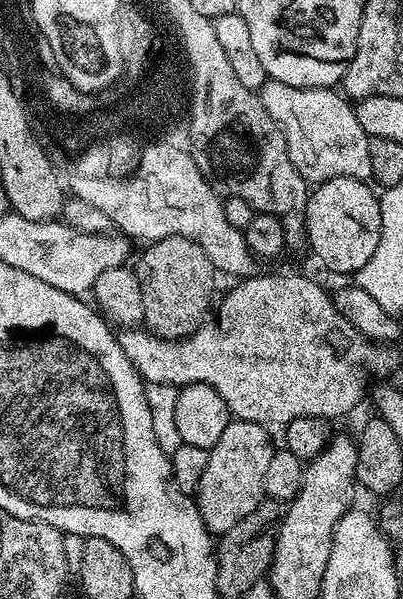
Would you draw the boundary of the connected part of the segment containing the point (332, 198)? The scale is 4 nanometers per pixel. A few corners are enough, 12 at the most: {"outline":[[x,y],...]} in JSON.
{"outline":[[368,181],[319,182],[304,212],[307,248],[355,275],[382,235]]}

